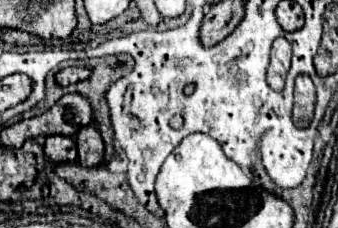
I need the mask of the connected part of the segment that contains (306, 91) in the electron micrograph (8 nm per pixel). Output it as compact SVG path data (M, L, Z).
M308 75L296 77L296 91L294 91L294 125L298 129L306 129L314 117L314 103L316 103L316 87Z

